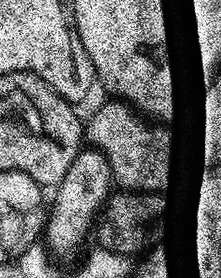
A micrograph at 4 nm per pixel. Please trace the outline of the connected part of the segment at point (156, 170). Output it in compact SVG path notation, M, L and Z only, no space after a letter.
M111 99L86 120L87 143L110 162L112 179L117 185L121 184L121 189L137 194L163 193L163 188L171 186L172 171L176 168L176 140L171 130L163 128L160 125L163 123L149 122L125 101Z

